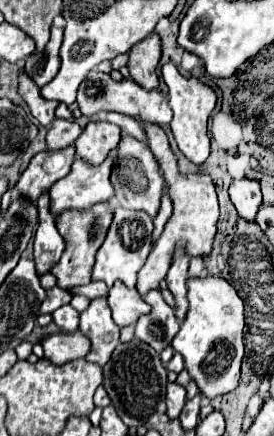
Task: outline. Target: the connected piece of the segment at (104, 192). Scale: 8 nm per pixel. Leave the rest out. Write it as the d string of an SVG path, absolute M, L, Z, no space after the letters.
M77 157L69 175L49 189L53 217L59 217L65 209L85 211L97 201L109 201L113 197L113 185L109 181L111 165L113 161L105 159L99 167L93 167Z

